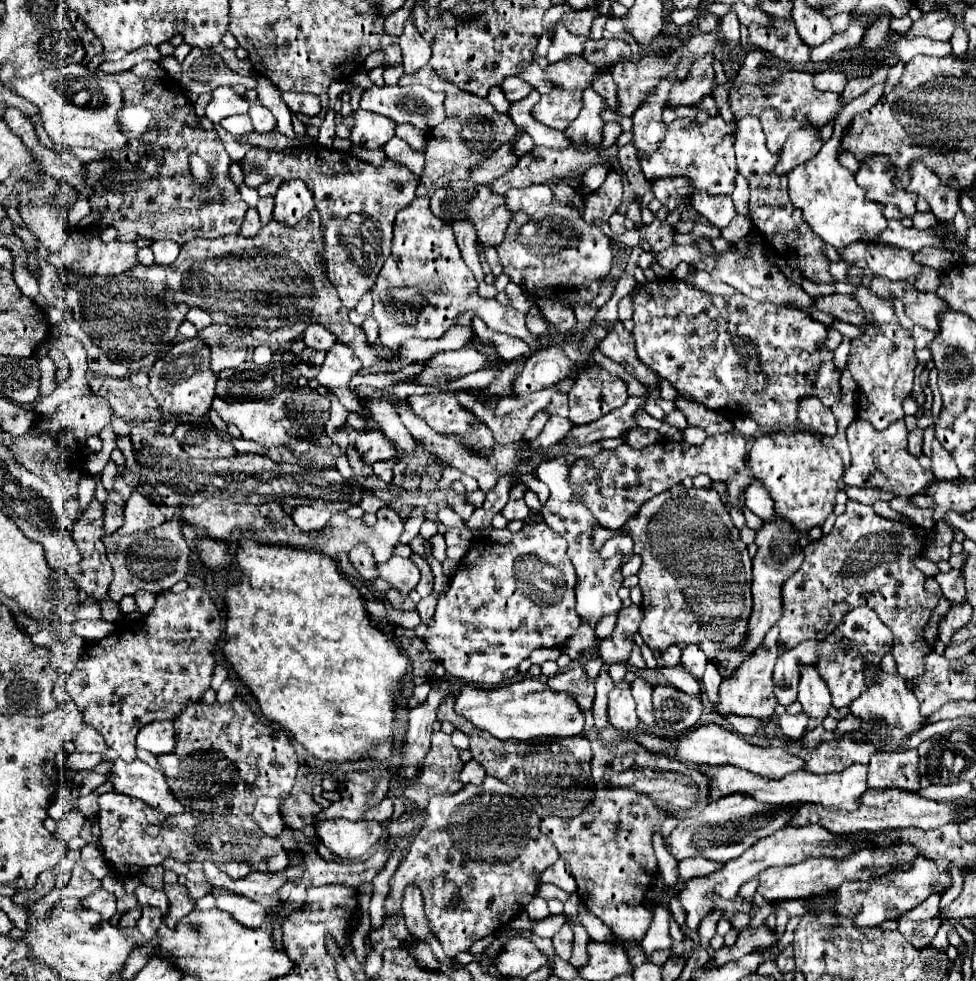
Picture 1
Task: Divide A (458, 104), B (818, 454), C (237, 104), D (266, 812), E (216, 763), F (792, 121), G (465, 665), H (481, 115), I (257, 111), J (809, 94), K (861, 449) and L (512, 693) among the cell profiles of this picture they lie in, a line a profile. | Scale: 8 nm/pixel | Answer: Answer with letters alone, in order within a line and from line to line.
A H
B
C
D
E
F J
G
I
K
L

